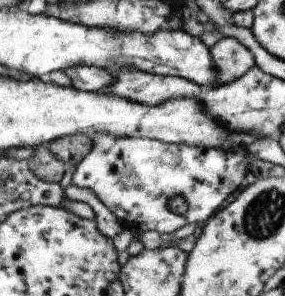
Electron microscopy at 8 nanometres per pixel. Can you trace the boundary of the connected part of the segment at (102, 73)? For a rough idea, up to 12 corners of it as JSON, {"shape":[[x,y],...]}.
{"shape":[[90,65],[64,69],[72,87],[84,92],[108,91],[114,77]]}

